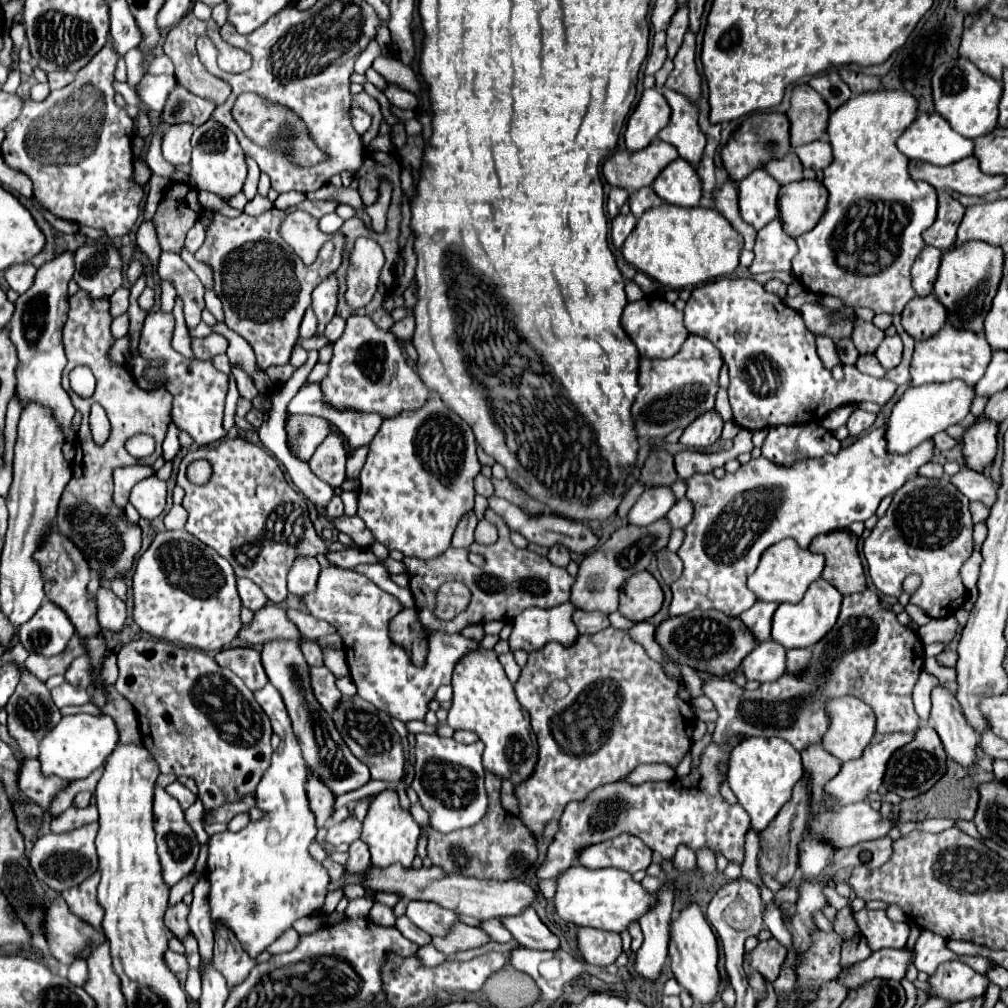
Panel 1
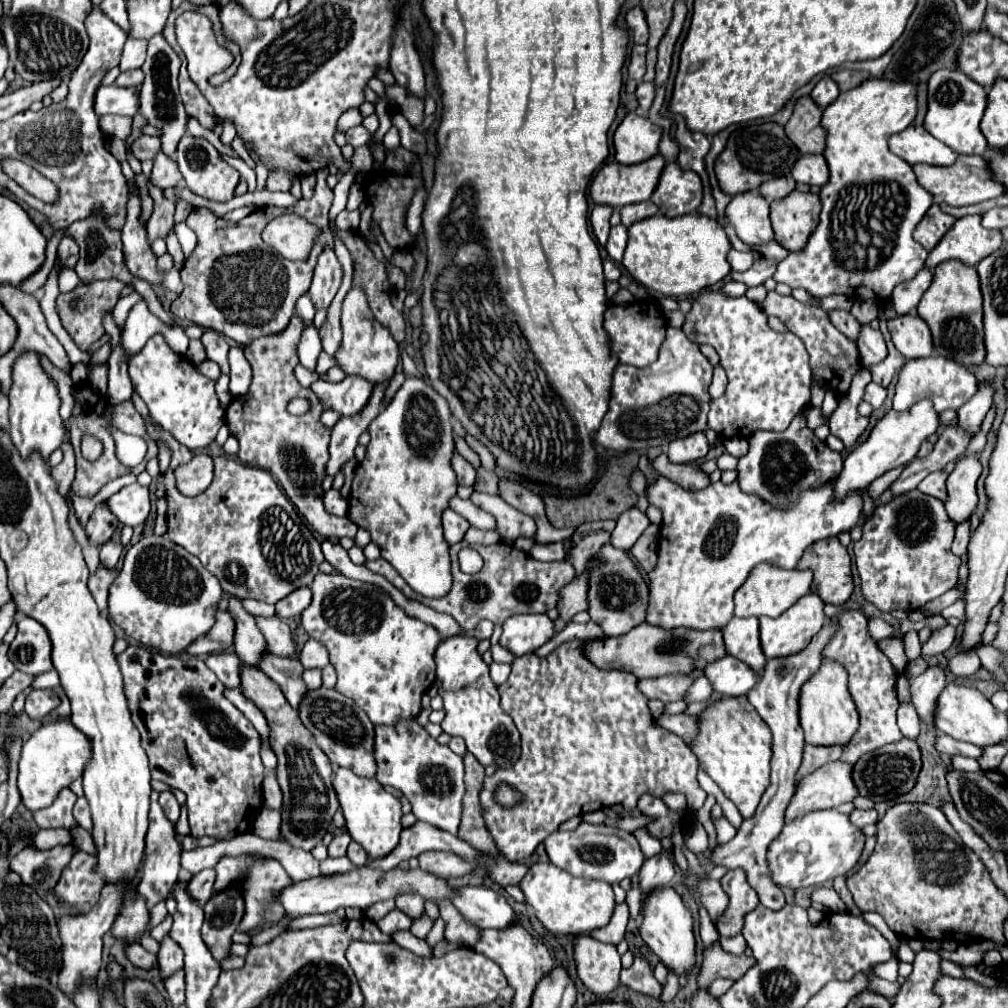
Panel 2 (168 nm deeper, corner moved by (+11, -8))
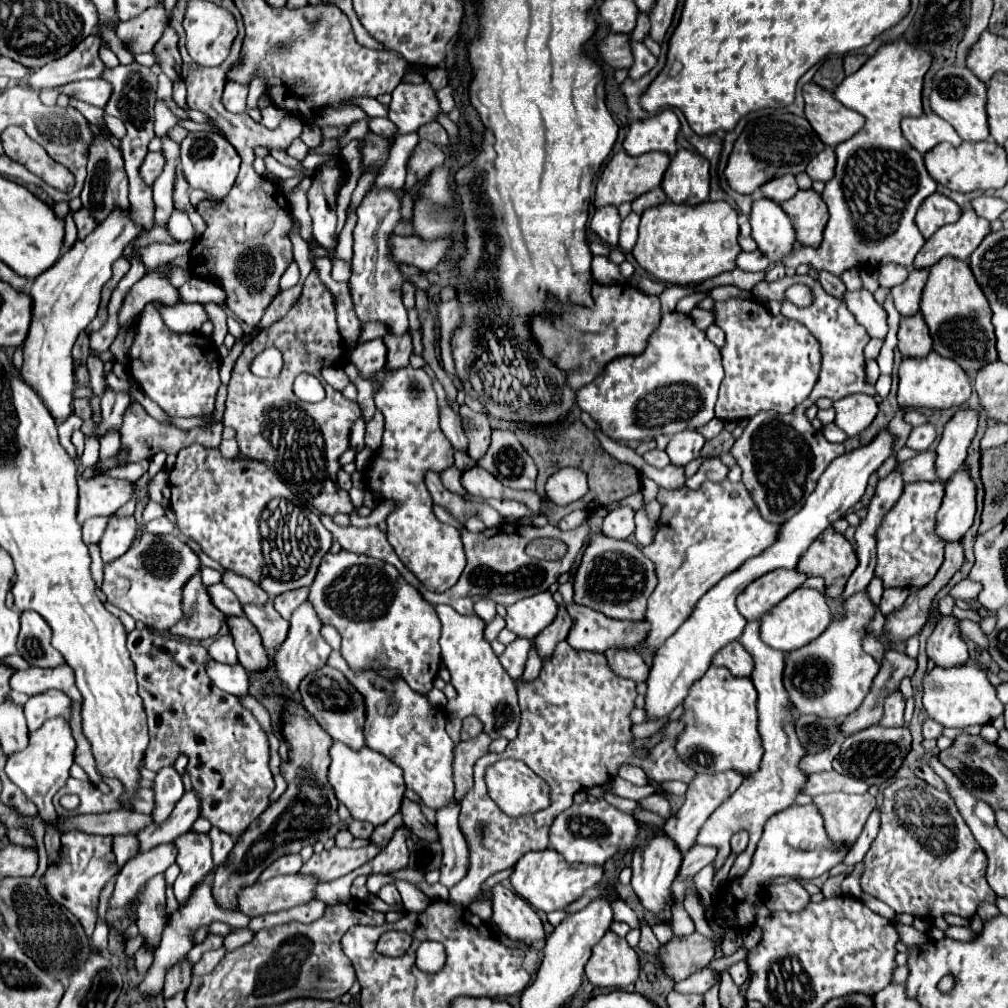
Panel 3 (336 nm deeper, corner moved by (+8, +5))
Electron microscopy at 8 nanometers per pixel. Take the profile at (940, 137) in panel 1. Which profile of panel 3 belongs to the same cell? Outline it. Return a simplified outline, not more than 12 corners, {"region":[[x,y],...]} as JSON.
{"region":[[936,113],[904,119],[906,141],[922,155],[962,143]]}

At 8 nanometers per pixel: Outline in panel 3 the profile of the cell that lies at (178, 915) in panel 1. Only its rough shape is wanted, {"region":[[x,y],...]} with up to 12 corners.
{"region":[[182,959],[166,973],[164,999],[186,991],[192,965]]}

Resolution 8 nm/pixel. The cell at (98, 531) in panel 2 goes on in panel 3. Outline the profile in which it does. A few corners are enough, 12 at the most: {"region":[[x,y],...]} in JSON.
{"region":[[92,517],[82,525],[82,541],[98,543],[106,517]]}

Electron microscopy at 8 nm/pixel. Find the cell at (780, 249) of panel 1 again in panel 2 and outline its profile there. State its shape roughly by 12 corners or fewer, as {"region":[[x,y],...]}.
{"region":[[775,240],[753,246],[751,270],[733,274],[733,280],[759,286],[773,278],[777,262],[789,252]]}

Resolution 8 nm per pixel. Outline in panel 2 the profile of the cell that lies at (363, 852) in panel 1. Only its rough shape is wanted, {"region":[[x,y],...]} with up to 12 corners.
{"region":[[357,842],[349,844],[347,856],[353,866],[367,864],[367,852]]}

